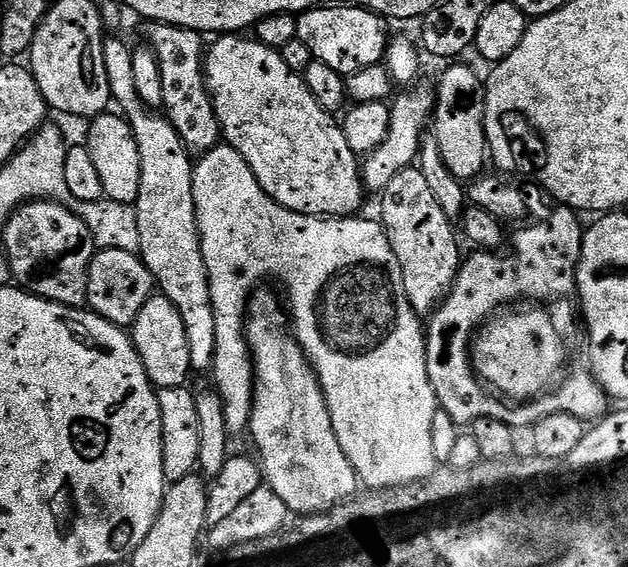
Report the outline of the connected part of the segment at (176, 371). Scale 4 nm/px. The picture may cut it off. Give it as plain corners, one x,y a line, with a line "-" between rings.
154,294
147,305
139,309
139,317
135,317
131,328
131,338
154,388
184,387
190,382
191,353
187,349
187,329
183,329
183,317
179,317
179,309
175,309
165,295

